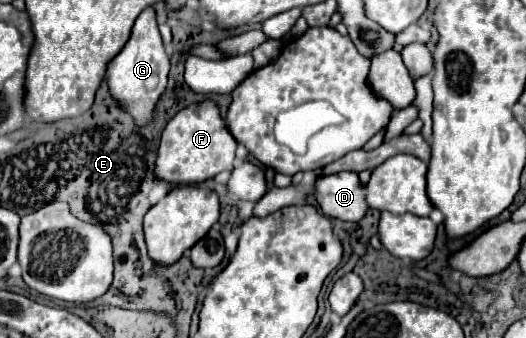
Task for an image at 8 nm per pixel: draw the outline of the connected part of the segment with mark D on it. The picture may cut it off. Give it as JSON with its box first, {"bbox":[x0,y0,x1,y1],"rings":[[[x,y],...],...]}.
{"bbox":[316,172,370,222],"rings":[[[352,172],[320,176],[316,180],[316,200],[326,216],[332,216],[338,220],[348,220],[348,222],[362,220],[370,208],[366,202],[366,186],[360,182],[358,174],[352,174]]]}

